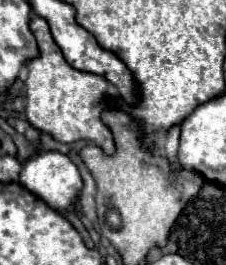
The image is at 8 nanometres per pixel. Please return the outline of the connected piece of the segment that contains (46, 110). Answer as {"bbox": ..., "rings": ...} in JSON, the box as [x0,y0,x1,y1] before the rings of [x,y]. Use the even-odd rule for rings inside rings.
{"bbox":[26,18,114,154],"rings":[[[44,18],[30,22],[30,30],[38,42],[40,56],[28,62],[26,78],[26,118],[40,132],[52,134],[58,142],[92,140],[106,154],[114,154],[114,136],[106,124],[102,124],[102,110],[106,108],[108,82],[102,76],[74,70],[62,56],[58,44],[54,42],[50,28]]]}

